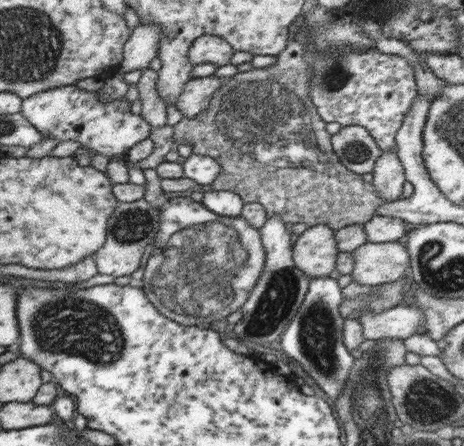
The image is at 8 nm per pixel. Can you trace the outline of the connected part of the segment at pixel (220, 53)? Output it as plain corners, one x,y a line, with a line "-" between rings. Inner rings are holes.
206,34
201,35
189,47
188,59
194,65
215,63
220,67
221,65
230,64
234,52
235,49
225,39
217,35

